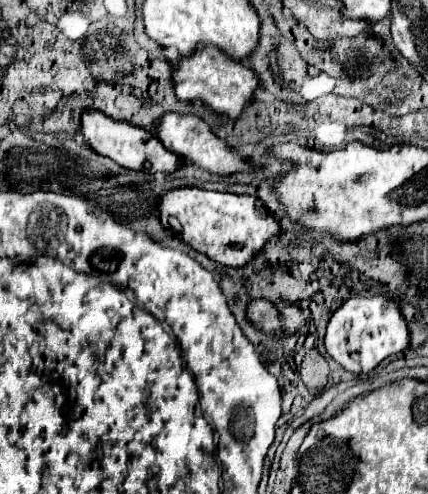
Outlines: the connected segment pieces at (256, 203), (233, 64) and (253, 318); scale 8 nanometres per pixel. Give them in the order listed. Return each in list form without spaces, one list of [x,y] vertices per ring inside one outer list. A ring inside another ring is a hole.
[[[197,187],[173,189],[161,197],[159,213],[165,227],[169,227],[171,217],[179,219],[179,239],[195,247],[199,253],[205,253],[213,261],[229,267],[243,267],[253,257],[257,257],[273,237],[281,235],[279,221],[275,219],[275,215],[265,211],[263,203],[255,195],[205,191]]]
[[[197,47],[195,55],[181,57],[179,63],[173,67],[171,79],[179,101],[199,99],[213,111],[225,113],[231,119],[237,119],[243,113],[243,107],[253,99],[253,93],[259,87],[259,79],[249,67],[241,65],[229,55],[223,55],[223,51],[219,51],[217,47]]]
[[[265,299],[251,301],[249,307],[247,307],[247,317],[261,331],[281,335],[281,317],[279,317],[277,309],[269,301],[265,301]]]

